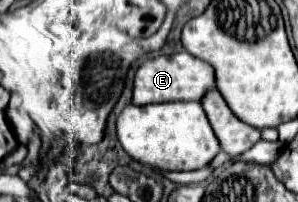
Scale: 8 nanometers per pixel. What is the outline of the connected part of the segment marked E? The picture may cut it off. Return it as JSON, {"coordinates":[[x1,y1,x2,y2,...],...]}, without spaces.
{"coordinates":[[179,52,179,54,171,54,171,56,157,56,151,60,145,60,133,78,133,104,137,106,145,106,145,104,153,104,153,102,175,102,175,100,201,100,203,94,213,86,215,82,215,74,213,68,187,54,187,52]]}

